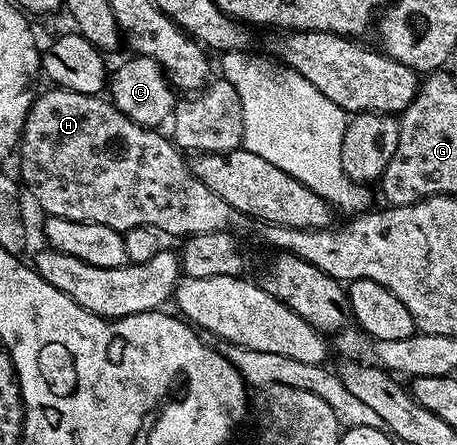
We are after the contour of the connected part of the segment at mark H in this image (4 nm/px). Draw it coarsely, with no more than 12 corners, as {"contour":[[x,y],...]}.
{"contour":[[37,93],[19,181],[45,215],[161,235],[253,219],[107,97]]}

